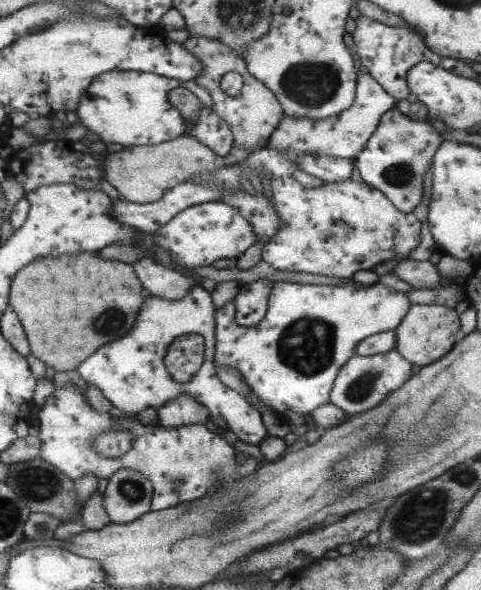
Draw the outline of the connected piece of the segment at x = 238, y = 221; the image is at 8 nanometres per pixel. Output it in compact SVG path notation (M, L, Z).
M209 201L195 204L178 212L159 230L148 234L156 245L169 250L172 262L181 266L209 266L221 258L239 258L250 246L255 244L256 236L252 224L223 201Z

